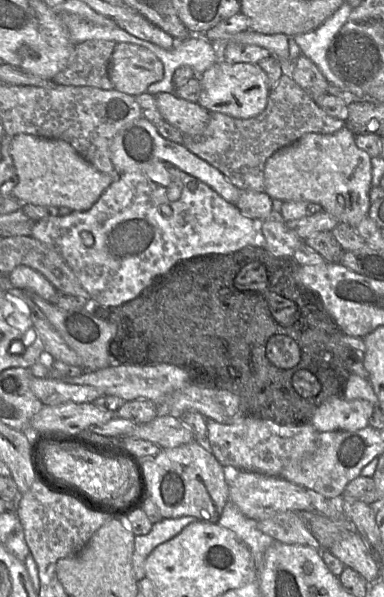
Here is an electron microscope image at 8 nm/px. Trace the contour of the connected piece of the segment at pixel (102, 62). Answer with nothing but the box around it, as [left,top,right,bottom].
[52,40,116,90]

